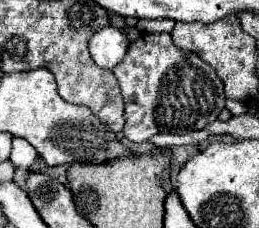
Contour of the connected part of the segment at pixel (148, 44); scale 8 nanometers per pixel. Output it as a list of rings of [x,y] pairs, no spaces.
[[[169,33],[159,35],[143,35],[137,41],[129,45],[127,57],[113,69],[121,93],[125,99],[125,127],[123,133],[129,141],[141,143],[151,139],[157,133],[187,133],[187,131],[199,131],[207,127],[211,121],[217,121],[219,113],[225,109],[225,93],[223,83],[217,77],[217,73],[195,53],[181,51],[173,45]]]

